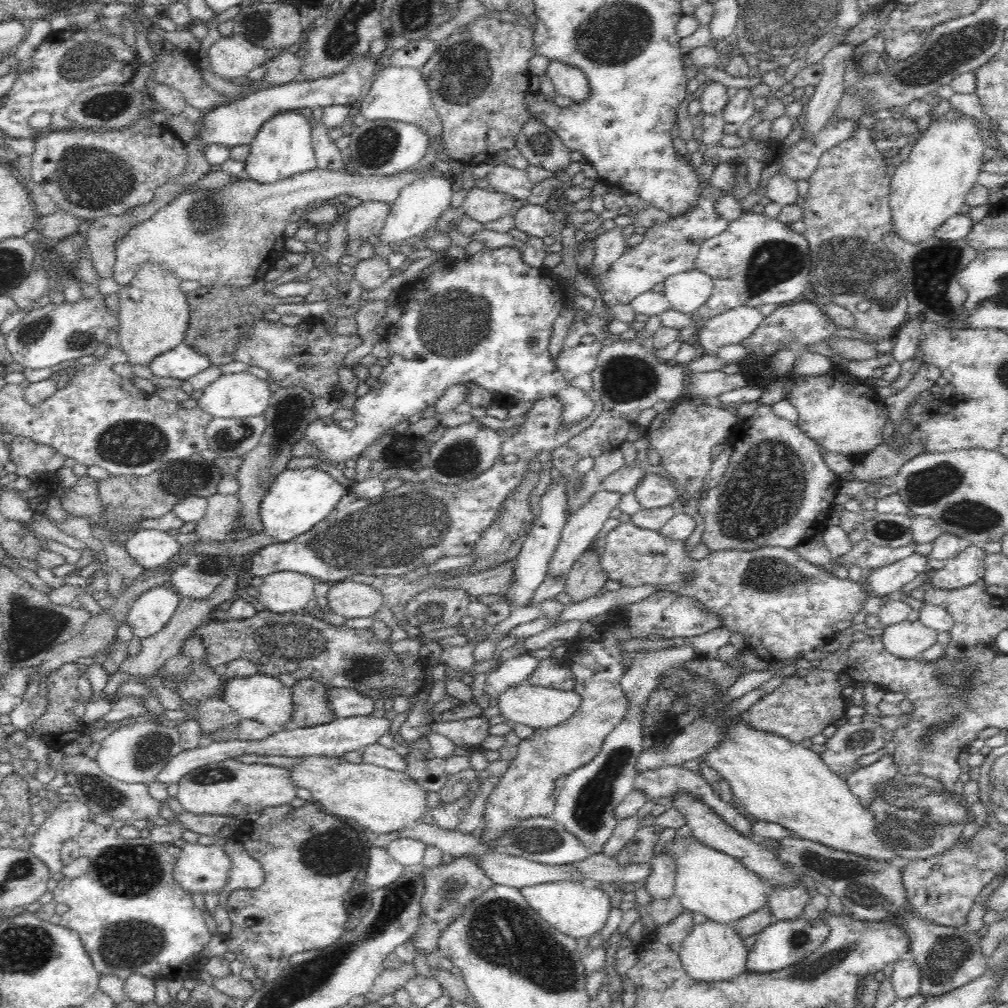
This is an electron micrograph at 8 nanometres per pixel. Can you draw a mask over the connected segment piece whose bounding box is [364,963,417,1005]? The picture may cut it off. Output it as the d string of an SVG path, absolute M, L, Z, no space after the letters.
M403 963L397 969L393 970L383 969L383 971L376 977L374 984L370 990L364 994L366 1005L376 1005L377 1002L388 994L394 994L400 986L404 987L406 981L417 974L414 968L414 963Z

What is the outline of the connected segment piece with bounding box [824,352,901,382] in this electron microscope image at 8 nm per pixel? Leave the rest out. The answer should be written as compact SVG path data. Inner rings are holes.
M891 352L877 353L874 358L868 358L868 360L840 360L835 356L824 356L832 365L842 366L842 368L846 369L848 375L859 379L882 378L882 380L892 382L894 378L898 378L901 369L901 362L898 362Z

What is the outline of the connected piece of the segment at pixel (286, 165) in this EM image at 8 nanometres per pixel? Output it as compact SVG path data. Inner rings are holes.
M297 111L283 112L266 121L249 146L245 163L248 180L269 186L314 169L317 169L317 159L312 143L311 121Z

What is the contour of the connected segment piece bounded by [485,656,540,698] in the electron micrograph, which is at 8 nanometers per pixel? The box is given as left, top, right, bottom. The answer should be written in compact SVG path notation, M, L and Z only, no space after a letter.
M520 656L501 662L500 666L488 676L486 694L492 698L500 697L500 694L504 694L506 690L528 685L530 676L536 674L538 668L540 668L540 660L532 656Z

